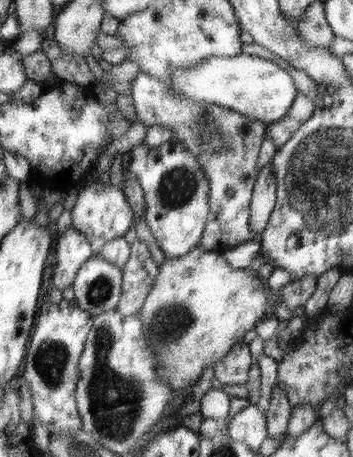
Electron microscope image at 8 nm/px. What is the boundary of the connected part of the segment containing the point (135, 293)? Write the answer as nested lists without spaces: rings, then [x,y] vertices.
[[[137,239],[131,244],[128,262],[121,269],[123,277],[117,311],[124,316],[136,315],[151,291],[159,267],[146,244]]]

